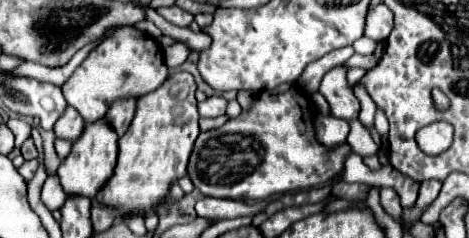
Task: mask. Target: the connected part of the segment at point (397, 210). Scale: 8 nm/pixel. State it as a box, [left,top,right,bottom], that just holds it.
[381,188,401,222]

